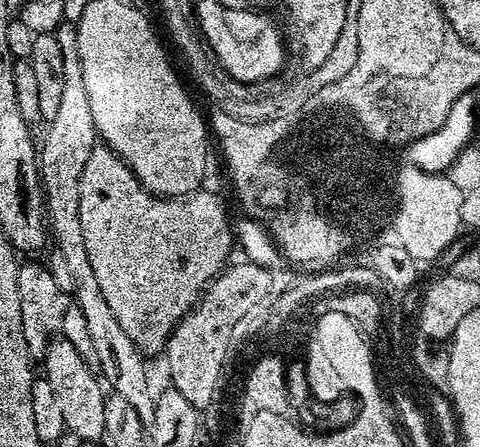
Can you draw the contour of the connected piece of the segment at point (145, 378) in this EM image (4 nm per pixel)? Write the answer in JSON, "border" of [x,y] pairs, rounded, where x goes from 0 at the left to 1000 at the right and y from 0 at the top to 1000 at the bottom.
{"border":[[[131,51],[121,60],[115,81],[131,116],[131,221],[123,228],[123,248],[115,266],[106,266],[92,282],[94,309],[83,309],[77,345],[85,421],[94,427],[98,521],[123,562],[125,591],[135,593],[135,611],[146,629],[142,635],[148,640],[152,664],[165,678],[165,696],[173,696],[173,716],[181,723],[190,767],[198,774],[198,796],[206,803],[206,834],[217,859],[233,877],[256,884],[256,893],[265,893],[265,902],[281,911],[294,944],[310,953],[323,937],[323,879],[321,872],[310,872],[310,834],[302,828],[304,801],[294,783],[281,776],[281,767],[273,767],[265,740],[248,732],[231,687],[223,687],[223,669],[215,669],[215,649],[198,624],[198,606],[181,570],[181,541],[173,537],[173,499],[165,499],[165,400],[173,400],[173,374],[181,374],[181,353],[206,322],[206,309],[198,266],[190,260],[181,195],[175,190],[160,67],[150,54]]]}

